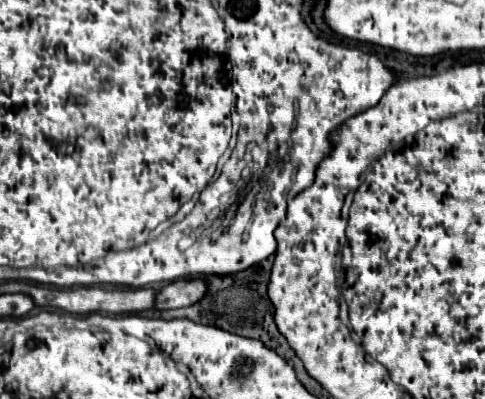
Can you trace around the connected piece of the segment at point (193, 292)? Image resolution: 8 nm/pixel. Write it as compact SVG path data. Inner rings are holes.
M176 280L158 290L154 308L168 310L168 308L184 308L192 306L198 298L204 296L204 282L202 280Z

